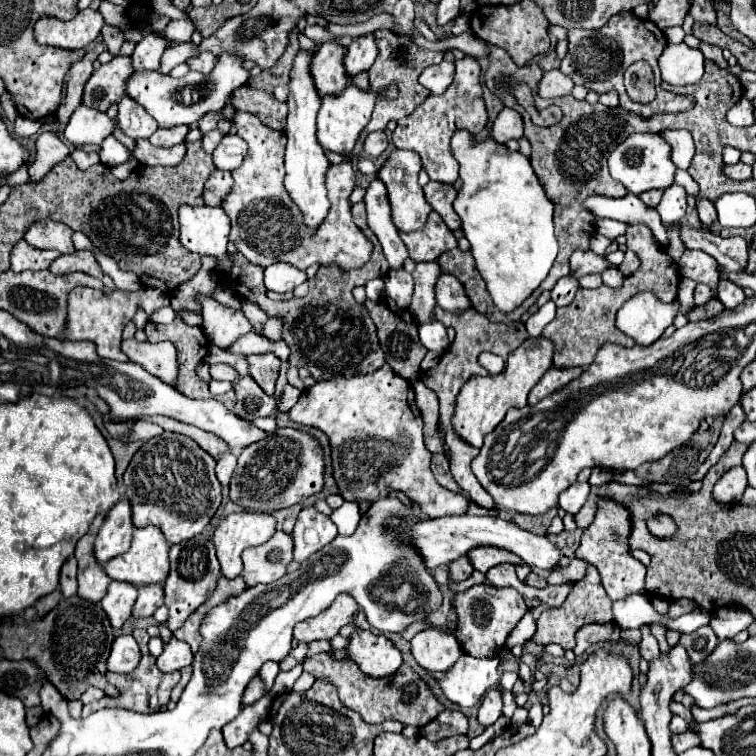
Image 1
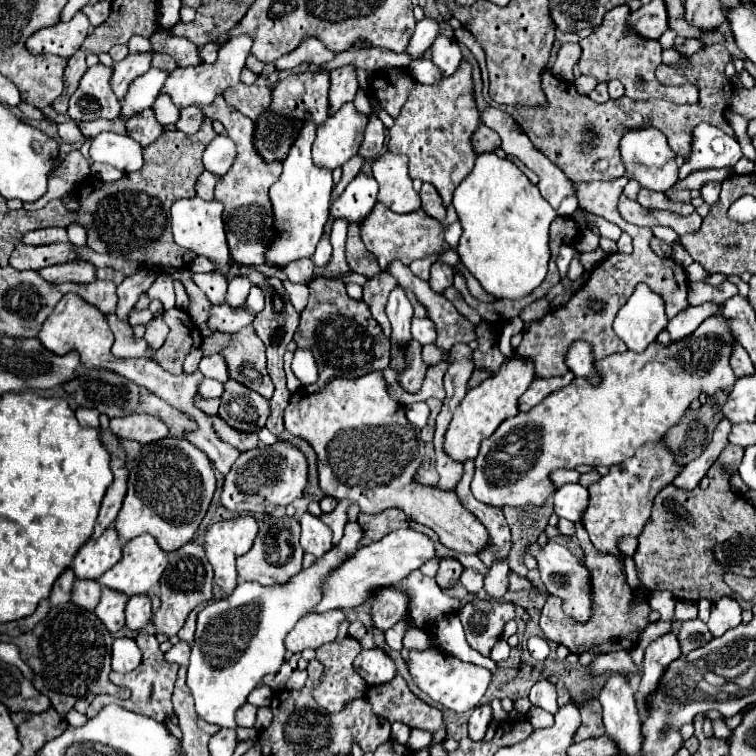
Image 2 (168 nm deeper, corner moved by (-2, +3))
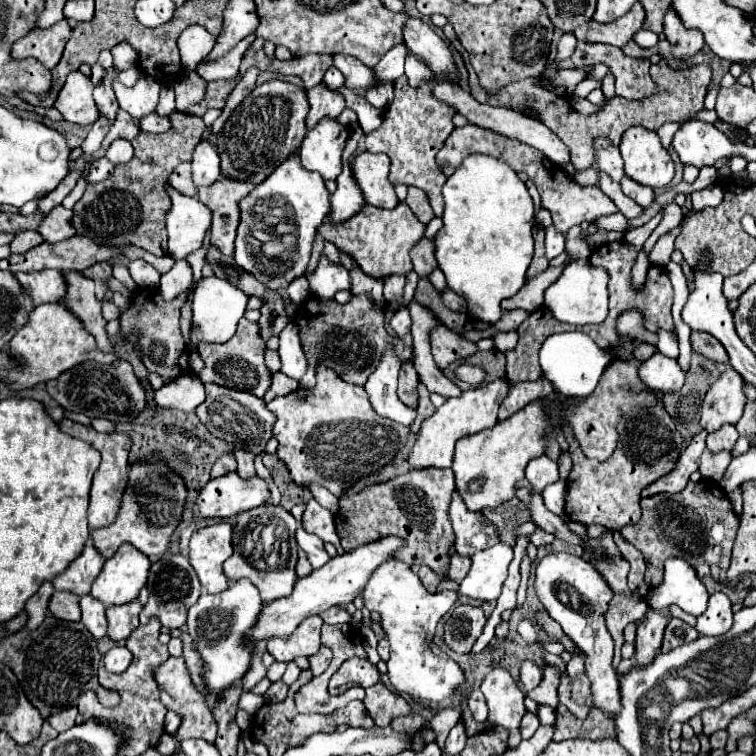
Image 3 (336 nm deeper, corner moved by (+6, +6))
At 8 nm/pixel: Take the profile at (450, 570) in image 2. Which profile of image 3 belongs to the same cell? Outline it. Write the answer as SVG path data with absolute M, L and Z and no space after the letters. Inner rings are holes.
M412 566L412 570L414 570L414 574L422 580L424 588L426 588L428 592L436 592L438 582L440 582L440 576L438 576L436 572L432 572L428 566Z

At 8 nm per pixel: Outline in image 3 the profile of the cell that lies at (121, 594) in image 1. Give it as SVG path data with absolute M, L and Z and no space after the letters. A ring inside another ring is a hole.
M82 596L82 624L88 628L88 632L100 640L106 636L106 608L98 600L90 600L90 596Z

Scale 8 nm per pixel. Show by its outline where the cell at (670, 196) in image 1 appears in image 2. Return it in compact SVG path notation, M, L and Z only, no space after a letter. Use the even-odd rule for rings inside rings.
M700 123L694 129L692 155L679 168L679 180L685 179L696 169L714 169L714 167L733 167L743 156L736 137L726 135L722 129L716 129L708 123Z

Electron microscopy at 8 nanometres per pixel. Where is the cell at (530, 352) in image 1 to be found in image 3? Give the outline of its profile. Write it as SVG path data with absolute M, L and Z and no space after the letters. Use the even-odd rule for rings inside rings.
M490 382L486 386L478 386L462 392L458 398L448 398L430 418L426 418L420 426L418 438L410 450L408 464L414 470L424 468L450 468L454 458L454 444L470 434L492 428L498 422L498 408L504 396L510 390L510 382Z

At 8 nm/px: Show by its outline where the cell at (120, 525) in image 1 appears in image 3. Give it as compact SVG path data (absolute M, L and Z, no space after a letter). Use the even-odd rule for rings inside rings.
M86 544L86 548L82 550L82 556L78 556L78 558L66 568L66 572L58 574L58 576L52 580L54 590L72 592L72 594L76 594L76 596L90 594L90 586L92 586L94 578L100 574L104 562L106 562L106 560L98 554L98 550L96 550L92 544Z

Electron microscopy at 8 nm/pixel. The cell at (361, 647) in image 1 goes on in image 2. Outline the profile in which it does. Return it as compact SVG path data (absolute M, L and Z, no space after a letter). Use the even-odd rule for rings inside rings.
M380 647L362 651L356 659L354 659L354 667L360 673L360 677L368 683L368 685L380 685L380 683L388 683L394 675L396 675L396 665L390 659L390 655L386 651L382 651Z

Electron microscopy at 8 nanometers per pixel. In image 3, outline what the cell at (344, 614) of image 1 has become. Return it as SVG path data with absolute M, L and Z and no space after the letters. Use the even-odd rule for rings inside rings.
M310 616L298 624L298 628L292 632L290 638L272 638L268 640L268 652L276 658L276 662L292 662L298 656L310 658L320 648L320 616Z

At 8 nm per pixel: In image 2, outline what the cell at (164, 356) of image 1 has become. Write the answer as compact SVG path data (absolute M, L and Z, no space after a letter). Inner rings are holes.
M106 315L106 319L116 337L116 341L112 345L114 357L126 359L126 357L146 357L148 355L150 347L146 343L146 339L136 339L132 333L132 327L126 321L118 319L116 315Z

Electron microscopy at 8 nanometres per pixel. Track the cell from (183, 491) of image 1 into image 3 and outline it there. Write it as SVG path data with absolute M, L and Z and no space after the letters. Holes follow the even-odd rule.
M152 460L152 462L138 462L130 466L130 480L120 508L122 512L118 512L114 524L106 528L90 530L94 548L104 558L112 558L120 548L120 544L132 544L136 550L140 550L146 556L166 554L170 534L180 524L186 494L188 492L182 478L178 478L166 464L158 464L156 460Z

